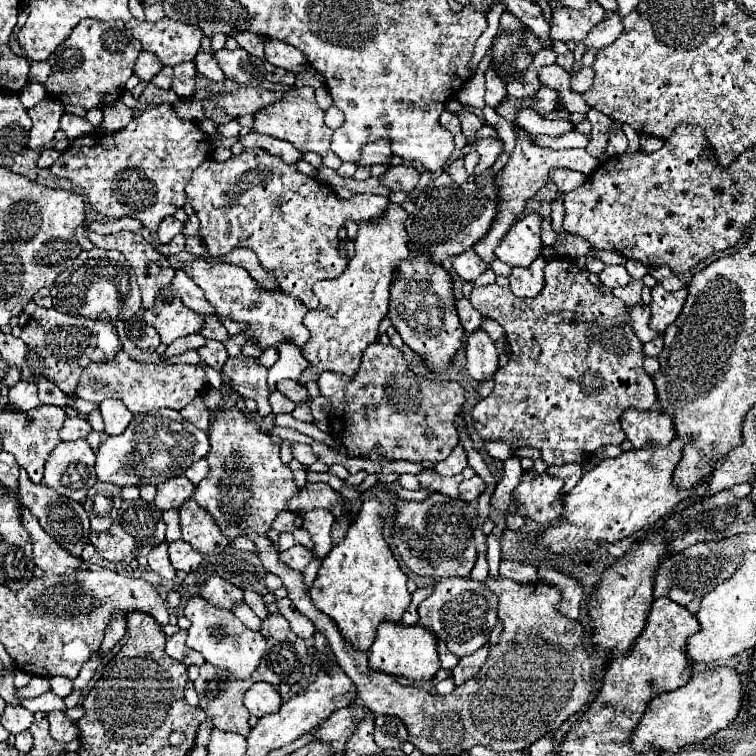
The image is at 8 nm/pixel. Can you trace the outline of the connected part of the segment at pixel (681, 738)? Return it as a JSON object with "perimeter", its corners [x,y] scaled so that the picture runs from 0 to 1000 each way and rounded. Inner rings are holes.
{"perimeter":[[[946,881],[925,889],[906,907],[877,915],[858,929],[851,952],[837,966],[835,987],[840,995],[858,995],[861,989],[893,995],[903,987],[925,984],[927,979],[938,976],[954,963],[962,963],[972,952],[980,937],[980,923],[983,915],[978,892],[970,884]]]}

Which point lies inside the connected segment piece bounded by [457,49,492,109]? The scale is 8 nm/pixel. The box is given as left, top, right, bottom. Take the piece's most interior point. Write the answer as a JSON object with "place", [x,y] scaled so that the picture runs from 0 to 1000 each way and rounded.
{"place":[624,124]}

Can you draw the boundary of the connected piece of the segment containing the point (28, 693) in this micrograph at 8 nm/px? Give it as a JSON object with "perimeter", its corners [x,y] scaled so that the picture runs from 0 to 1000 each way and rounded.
{"perimeter":[[[44,894],[36,910],[22,913],[22,921],[25,921],[25,923],[28,923],[28,921],[33,921],[33,923],[46,923],[46,921],[54,921],[54,918],[60,918],[60,915],[65,915],[65,913],[67,913],[67,905],[65,905],[62,897]]]}

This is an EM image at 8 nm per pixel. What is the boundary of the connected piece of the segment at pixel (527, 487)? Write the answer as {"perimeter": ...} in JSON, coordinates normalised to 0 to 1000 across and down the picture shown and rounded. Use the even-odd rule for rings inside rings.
{"perimeter":[[[697,622],[676,651],[676,661],[681,661],[684,669],[694,669],[697,685],[726,693],[742,683],[742,646],[742,632],[726,630],[724,624],[708,630],[705,622]]]}

